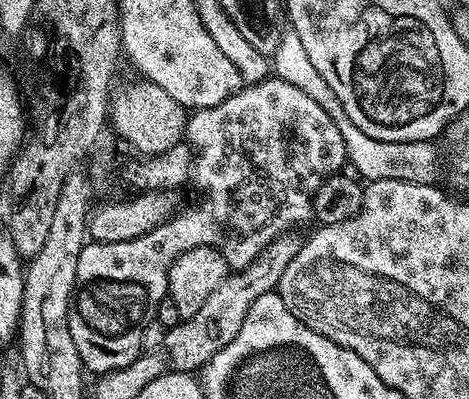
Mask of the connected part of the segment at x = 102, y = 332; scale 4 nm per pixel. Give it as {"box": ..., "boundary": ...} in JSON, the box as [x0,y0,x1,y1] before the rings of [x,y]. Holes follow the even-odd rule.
{"box":[68,78,348,374],"boundary":[[[277,78],[263,80],[261,84],[241,87],[230,98],[218,102],[218,106],[197,108],[188,117],[186,129],[187,143],[195,146],[198,151],[194,156],[194,167],[191,179],[196,179],[204,201],[190,212],[180,211],[173,215],[165,224],[159,224],[154,230],[142,234],[142,238],[134,238],[130,242],[95,242],[85,243],[82,254],[78,258],[78,274],[76,275],[76,291],[74,293],[74,307],[68,313],[70,338],[74,338],[74,346],[78,346],[80,360],[89,373],[103,374],[122,370],[130,366],[133,359],[131,340],[143,330],[155,317],[156,307],[168,295],[168,267],[171,266],[186,250],[195,248],[217,248],[226,258],[229,269],[239,270],[250,266],[274,242],[274,238],[285,235],[289,231],[288,224],[300,224],[307,216],[313,215],[312,198],[317,188],[337,175],[348,159],[346,142],[342,134],[335,128],[334,122],[328,117],[318,103],[290,85]],[[258,92],[270,92],[272,100],[272,118],[276,118],[284,126],[294,126],[298,136],[306,142],[306,164],[302,172],[244,172],[244,158],[248,150],[254,152],[254,118],[258,126]]]}

